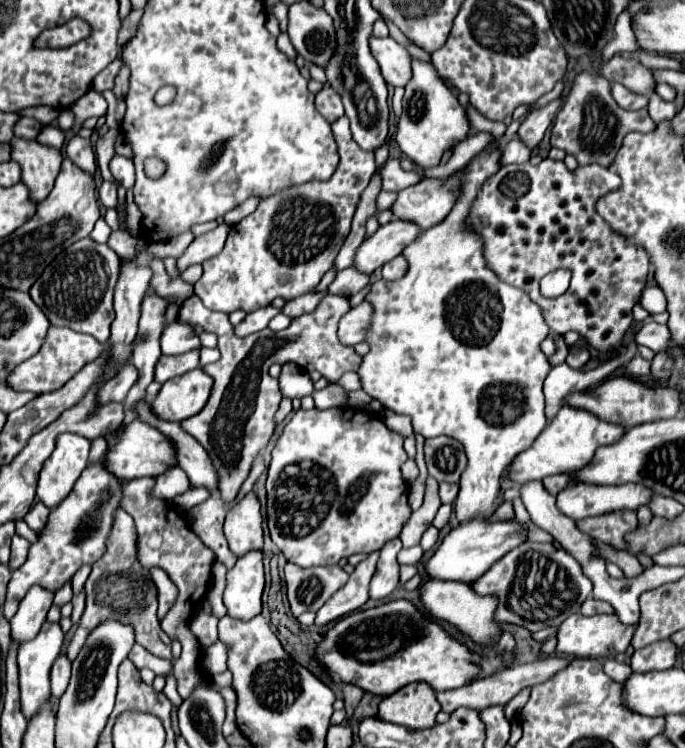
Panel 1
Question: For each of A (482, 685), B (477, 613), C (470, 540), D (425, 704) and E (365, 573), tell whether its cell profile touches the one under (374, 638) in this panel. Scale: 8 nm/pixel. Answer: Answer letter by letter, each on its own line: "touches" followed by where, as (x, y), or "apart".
A: touches (474, 679)
B: touches (430, 615)
C: apart
D: touches (409, 684)
E: touches (347, 614)

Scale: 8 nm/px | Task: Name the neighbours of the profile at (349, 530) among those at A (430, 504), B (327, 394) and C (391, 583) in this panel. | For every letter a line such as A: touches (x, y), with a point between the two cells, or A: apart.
A: touches (404, 523)
B: touches (330, 407)
C: touches (387, 541)

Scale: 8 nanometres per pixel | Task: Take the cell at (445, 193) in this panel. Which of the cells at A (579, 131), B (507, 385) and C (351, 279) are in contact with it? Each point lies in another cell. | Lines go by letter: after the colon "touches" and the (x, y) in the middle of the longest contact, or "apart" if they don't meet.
A: apart
B: touches (449, 210)
C: apart

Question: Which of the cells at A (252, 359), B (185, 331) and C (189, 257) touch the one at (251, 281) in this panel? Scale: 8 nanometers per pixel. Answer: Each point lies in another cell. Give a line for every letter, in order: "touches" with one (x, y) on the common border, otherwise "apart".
A: touches (209, 308)
B: apart
C: touches (221, 248)

